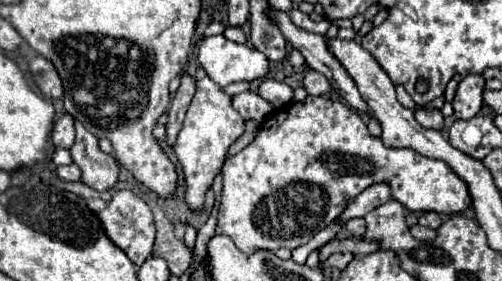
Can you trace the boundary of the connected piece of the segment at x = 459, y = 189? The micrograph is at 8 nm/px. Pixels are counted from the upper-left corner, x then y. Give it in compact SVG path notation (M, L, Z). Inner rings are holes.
M311 95L303 103L287 105L263 121L255 141L225 161L222 175L223 188L215 233L231 237L243 253L255 253L255 249L277 251L279 247L295 249L305 245L315 233L329 227L353 197L375 183L387 183L391 187L391 199L415 213L435 211L457 215L471 203L467 185L447 167L447 163L423 157L413 149L387 147L381 139L369 135L359 113L339 101Z

